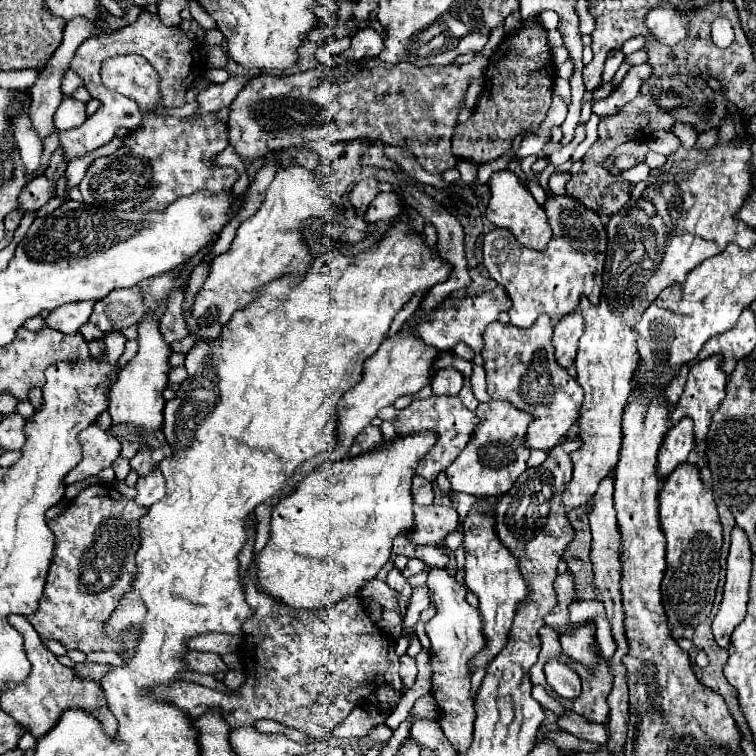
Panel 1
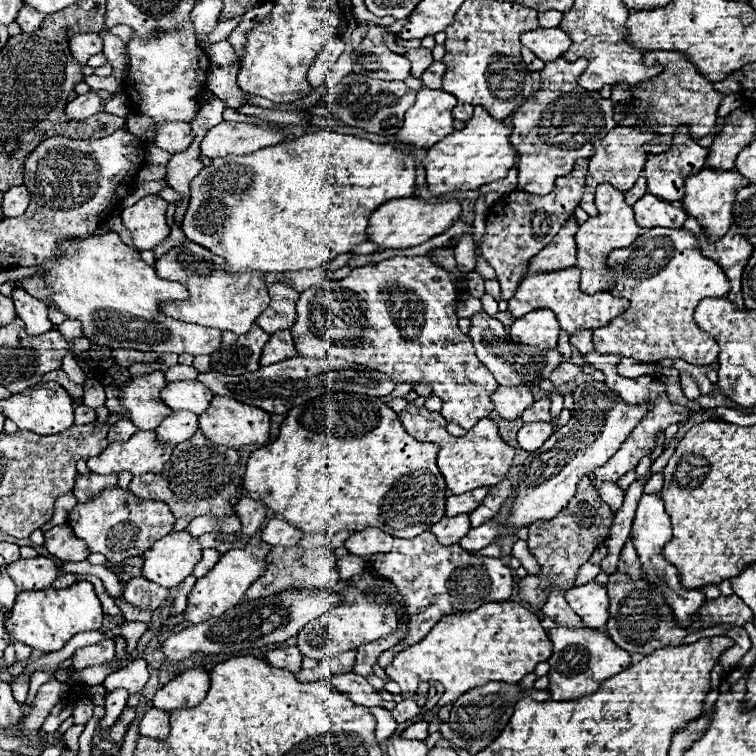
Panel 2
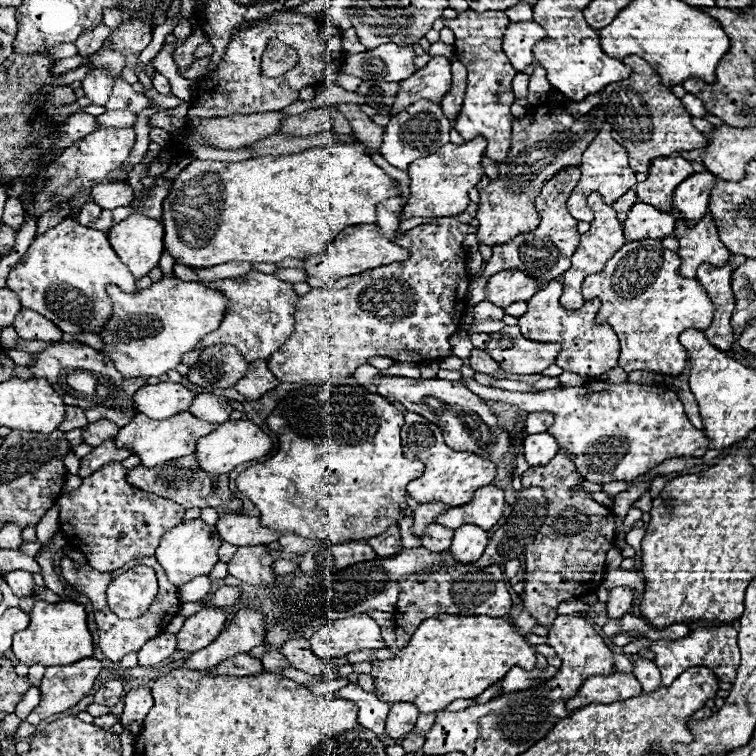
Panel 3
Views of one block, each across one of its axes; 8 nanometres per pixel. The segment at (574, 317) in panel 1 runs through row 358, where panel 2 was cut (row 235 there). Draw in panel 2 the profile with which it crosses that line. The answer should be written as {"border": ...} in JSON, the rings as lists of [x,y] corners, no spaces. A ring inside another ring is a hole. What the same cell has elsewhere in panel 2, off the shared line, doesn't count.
{"border":[[[572,216],[566,226],[554,236],[554,240],[542,248],[534,258],[528,262],[526,274],[540,274],[540,272],[554,272],[572,268],[576,262],[576,246],[574,246],[574,234],[576,234],[576,218]]]}

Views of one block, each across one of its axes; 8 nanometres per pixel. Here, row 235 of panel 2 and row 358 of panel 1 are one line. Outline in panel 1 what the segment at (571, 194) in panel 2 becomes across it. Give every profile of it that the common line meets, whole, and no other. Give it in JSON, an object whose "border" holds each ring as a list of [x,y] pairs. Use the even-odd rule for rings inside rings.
{"border":[[[540,316],[530,330],[516,328],[512,324],[492,322],[484,332],[484,370],[488,380],[488,394],[492,400],[508,400],[516,408],[534,416],[528,428],[526,444],[530,448],[550,450],[556,446],[570,426],[576,422],[582,406],[582,388],[566,368],[558,366],[552,346],[552,318]]]}

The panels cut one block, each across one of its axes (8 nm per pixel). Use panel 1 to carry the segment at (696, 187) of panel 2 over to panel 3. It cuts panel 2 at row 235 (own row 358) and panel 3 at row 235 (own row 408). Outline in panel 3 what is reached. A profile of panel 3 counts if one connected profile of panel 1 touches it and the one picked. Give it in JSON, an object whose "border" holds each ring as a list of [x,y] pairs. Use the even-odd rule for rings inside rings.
{"border":[[[704,216],[694,228],[688,228],[682,220],[678,220],[676,238],[680,244],[678,256],[682,258],[680,274],[686,278],[696,278],[696,270],[702,262],[710,262],[712,266],[724,266],[732,254],[720,242],[716,224],[710,216]]]}

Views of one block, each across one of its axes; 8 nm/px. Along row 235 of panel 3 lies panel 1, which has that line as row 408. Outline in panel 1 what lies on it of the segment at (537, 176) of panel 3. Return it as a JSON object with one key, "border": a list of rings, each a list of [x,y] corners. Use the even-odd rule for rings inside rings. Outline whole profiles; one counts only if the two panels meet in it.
{"border":[[[498,400],[478,404],[476,414],[480,418],[478,430],[460,452],[460,456],[446,468],[448,480],[452,484],[452,490],[466,492],[478,498],[502,496],[526,470],[526,460],[530,458],[530,450],[526,450],[526,428],[532,418],[516,406],[510,406],[510,402]]]}

